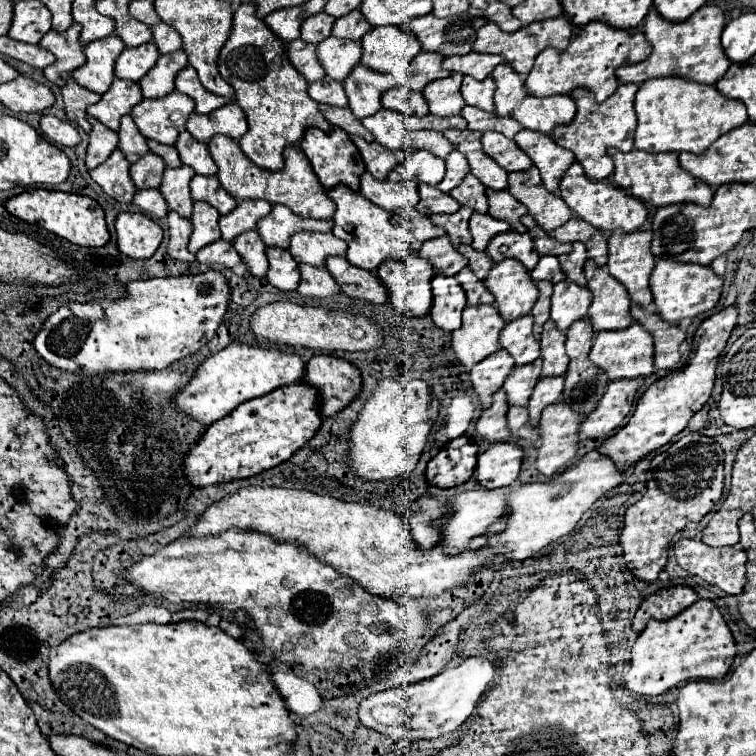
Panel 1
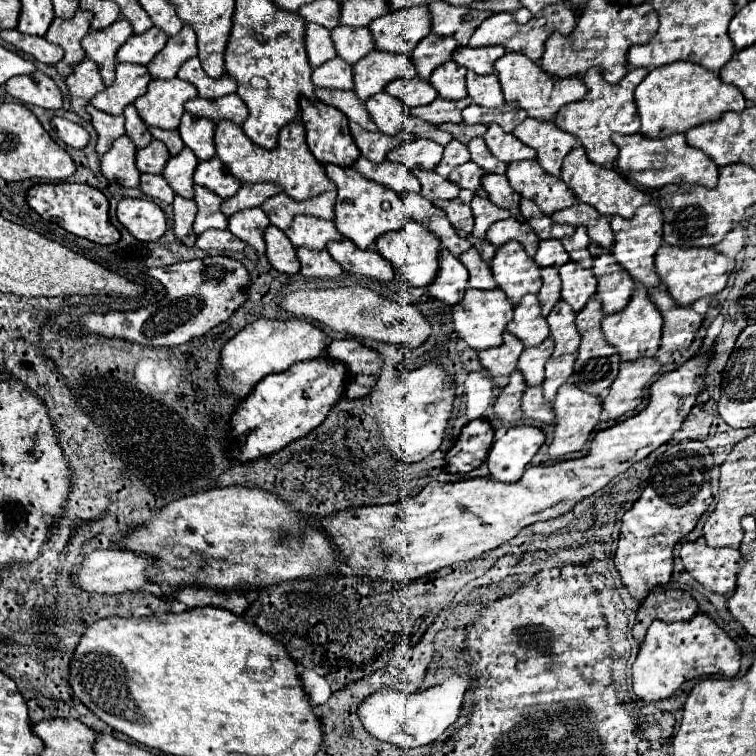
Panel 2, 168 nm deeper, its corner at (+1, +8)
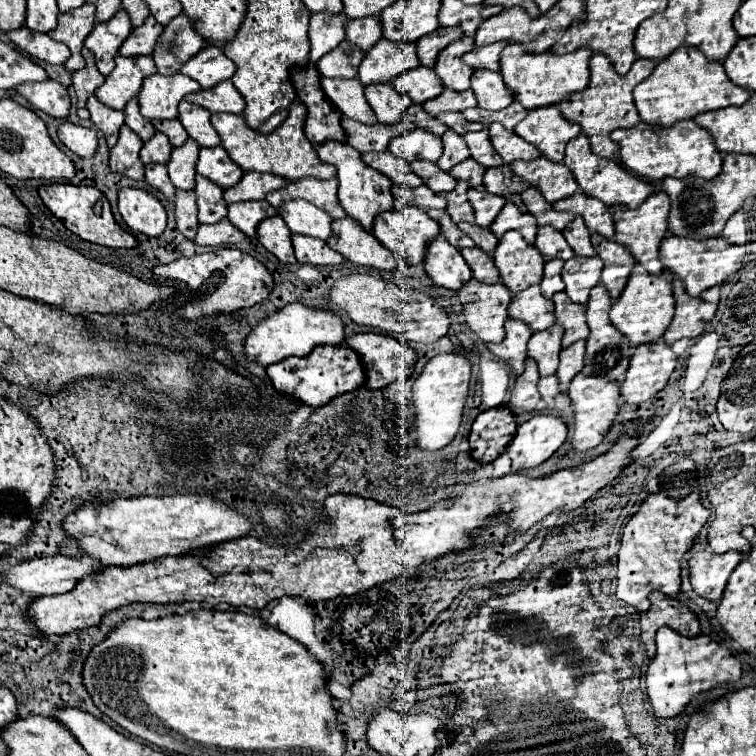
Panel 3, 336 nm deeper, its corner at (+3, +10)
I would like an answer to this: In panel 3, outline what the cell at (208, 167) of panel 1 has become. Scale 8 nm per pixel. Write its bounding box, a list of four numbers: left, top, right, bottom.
[179,100,221,148]

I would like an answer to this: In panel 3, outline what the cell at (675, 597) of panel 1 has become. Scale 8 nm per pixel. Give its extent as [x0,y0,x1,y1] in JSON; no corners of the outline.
[641,592,699,658]

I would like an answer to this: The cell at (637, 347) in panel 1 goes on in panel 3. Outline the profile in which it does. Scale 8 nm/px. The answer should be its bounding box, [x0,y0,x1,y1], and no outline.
[609,266,675,348]

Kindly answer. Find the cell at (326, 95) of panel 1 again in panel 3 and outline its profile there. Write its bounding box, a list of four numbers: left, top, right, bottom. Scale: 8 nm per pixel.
[317,40,363,78]

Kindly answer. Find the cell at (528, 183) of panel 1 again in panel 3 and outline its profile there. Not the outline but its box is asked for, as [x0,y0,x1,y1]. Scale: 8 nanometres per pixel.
[509,156,579,204]

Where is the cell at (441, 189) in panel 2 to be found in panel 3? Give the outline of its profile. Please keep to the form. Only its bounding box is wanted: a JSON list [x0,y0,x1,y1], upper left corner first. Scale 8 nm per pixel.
[411,160,457,192]

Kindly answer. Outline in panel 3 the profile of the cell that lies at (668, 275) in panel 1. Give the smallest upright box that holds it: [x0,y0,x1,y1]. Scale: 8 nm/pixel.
[659,236,743,296]

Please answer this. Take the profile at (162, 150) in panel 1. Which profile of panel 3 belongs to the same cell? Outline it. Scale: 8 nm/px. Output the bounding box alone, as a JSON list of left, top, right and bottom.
[153,118,189,148]

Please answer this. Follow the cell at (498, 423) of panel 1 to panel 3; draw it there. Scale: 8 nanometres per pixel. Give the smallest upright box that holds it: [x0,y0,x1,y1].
[509,358,539,412]

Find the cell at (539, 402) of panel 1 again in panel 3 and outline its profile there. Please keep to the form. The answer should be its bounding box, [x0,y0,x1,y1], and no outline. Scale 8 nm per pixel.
[555,340,585,392]

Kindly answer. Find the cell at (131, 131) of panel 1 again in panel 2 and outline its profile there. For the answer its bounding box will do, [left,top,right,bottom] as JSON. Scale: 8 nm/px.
[123,104,153,148]

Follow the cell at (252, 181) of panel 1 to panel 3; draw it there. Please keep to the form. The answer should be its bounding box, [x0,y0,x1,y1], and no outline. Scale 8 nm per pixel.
[211,102,335,182]

